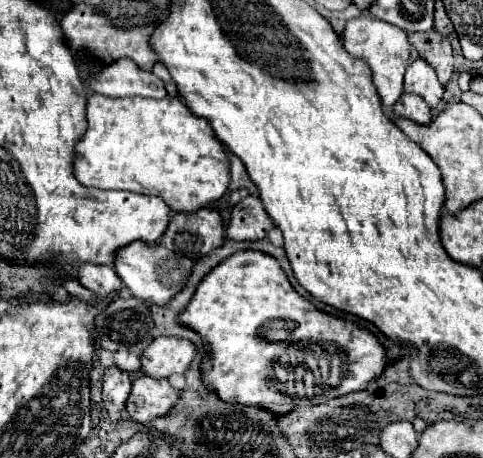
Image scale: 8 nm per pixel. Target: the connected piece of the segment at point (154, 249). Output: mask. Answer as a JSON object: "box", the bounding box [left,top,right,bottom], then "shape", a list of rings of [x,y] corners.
{"box":[114,241,192,305],"shape":[[[134,241],[116,251],[114,259],[114,271],[122,279],[122,283],[132,291],[134,297],[138,299],[148,299],[156,305],[166,305],[176,293],[182,291],[186,285],[190,271],[192,271],[192,261],[180,255],[174,255],[166,247],[158,243],[142,243]]]}

